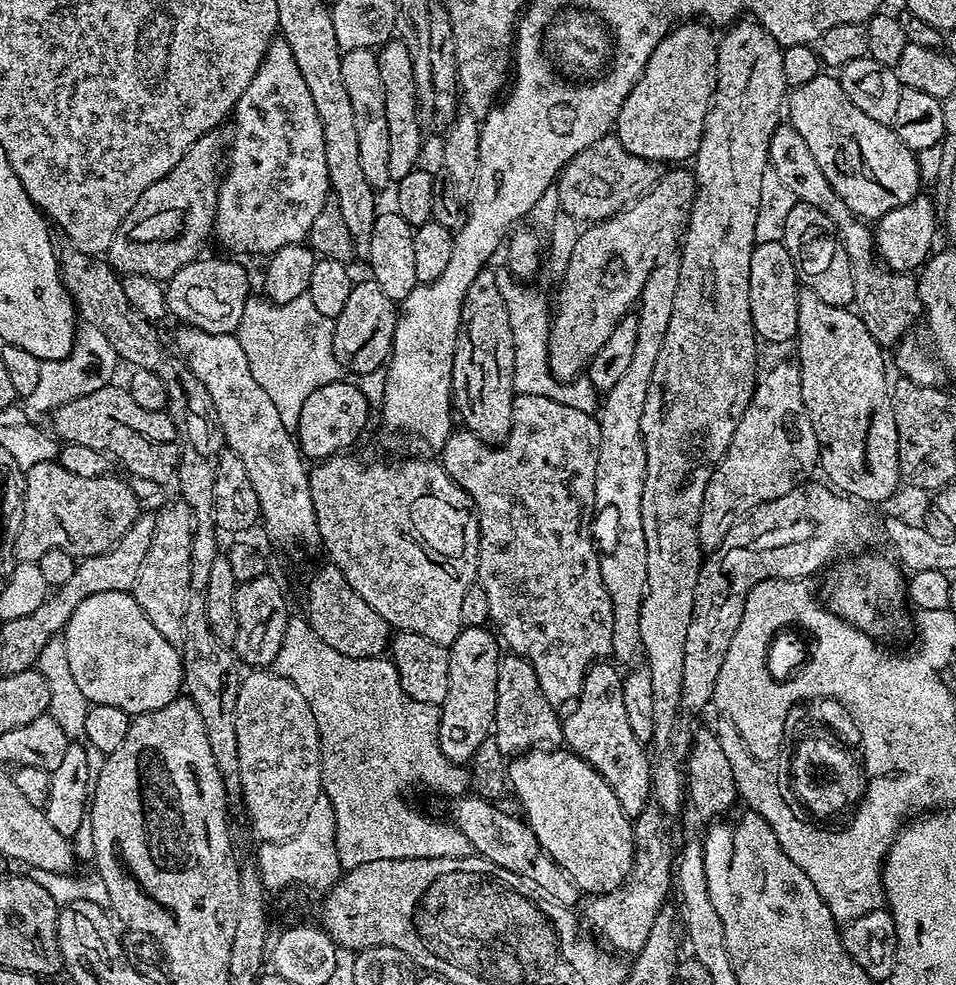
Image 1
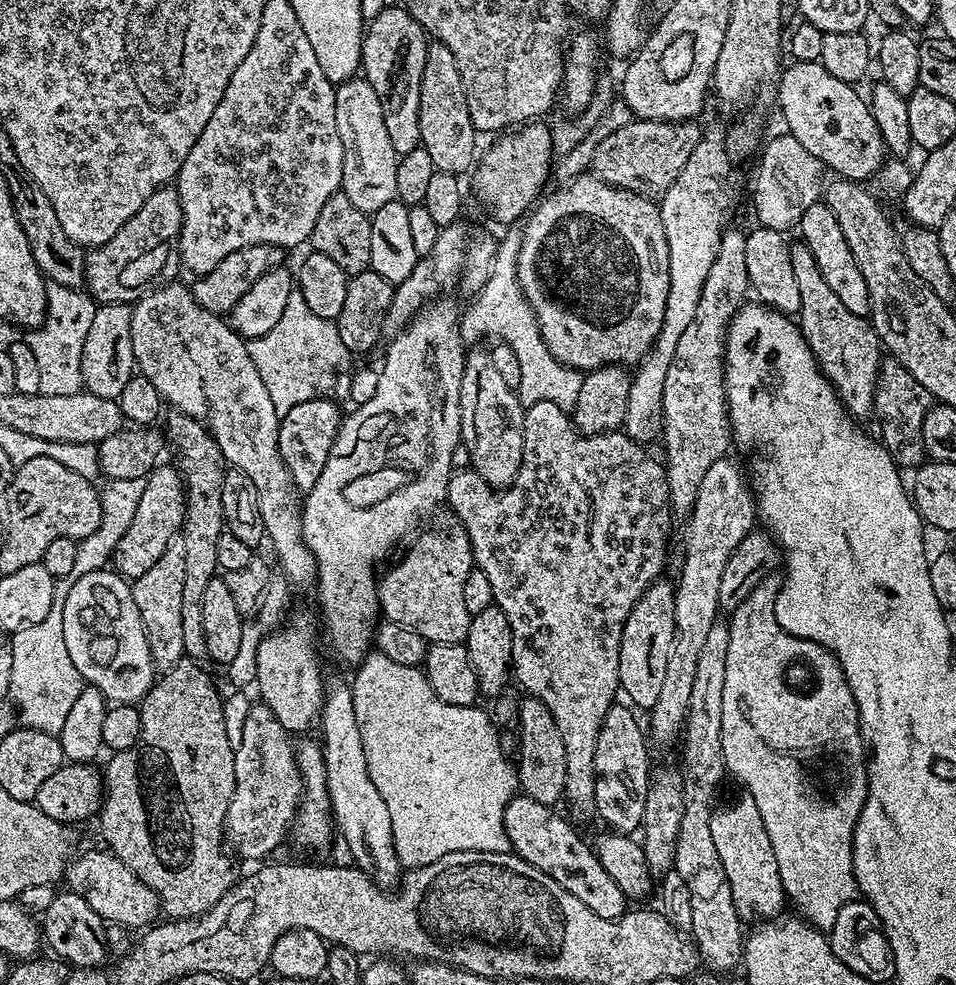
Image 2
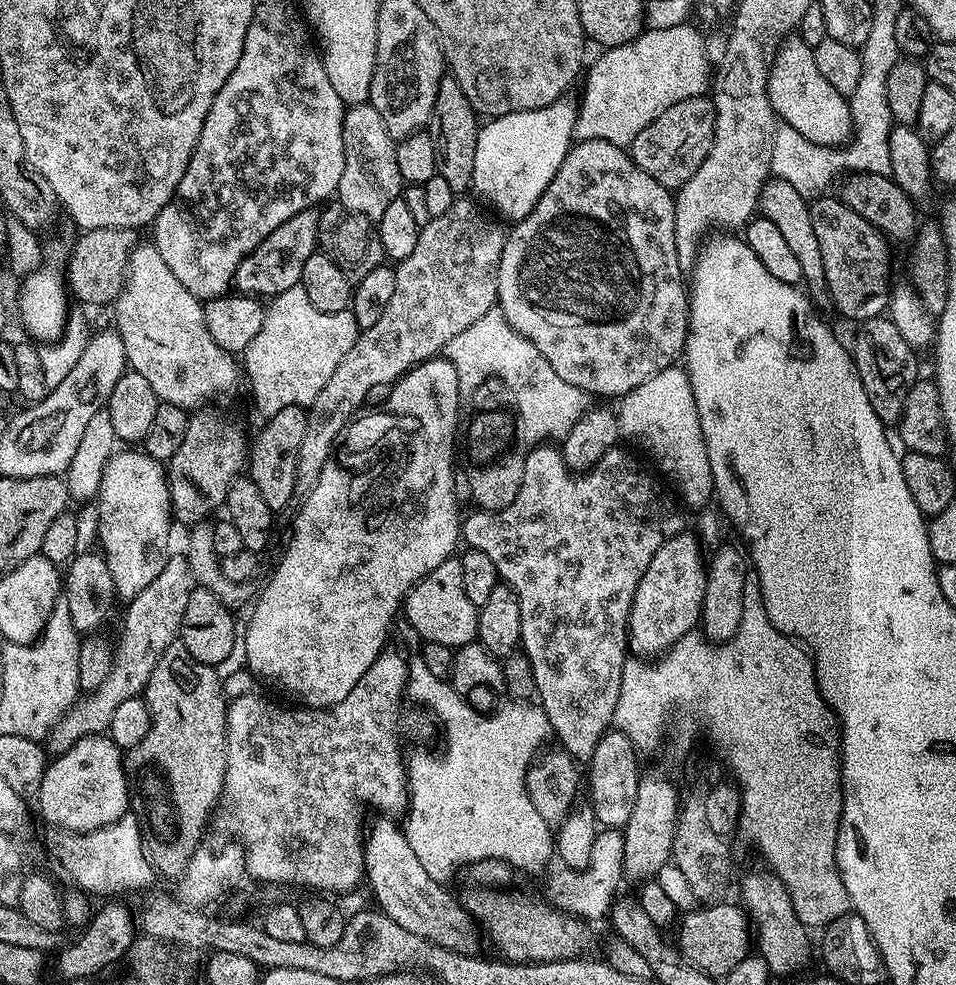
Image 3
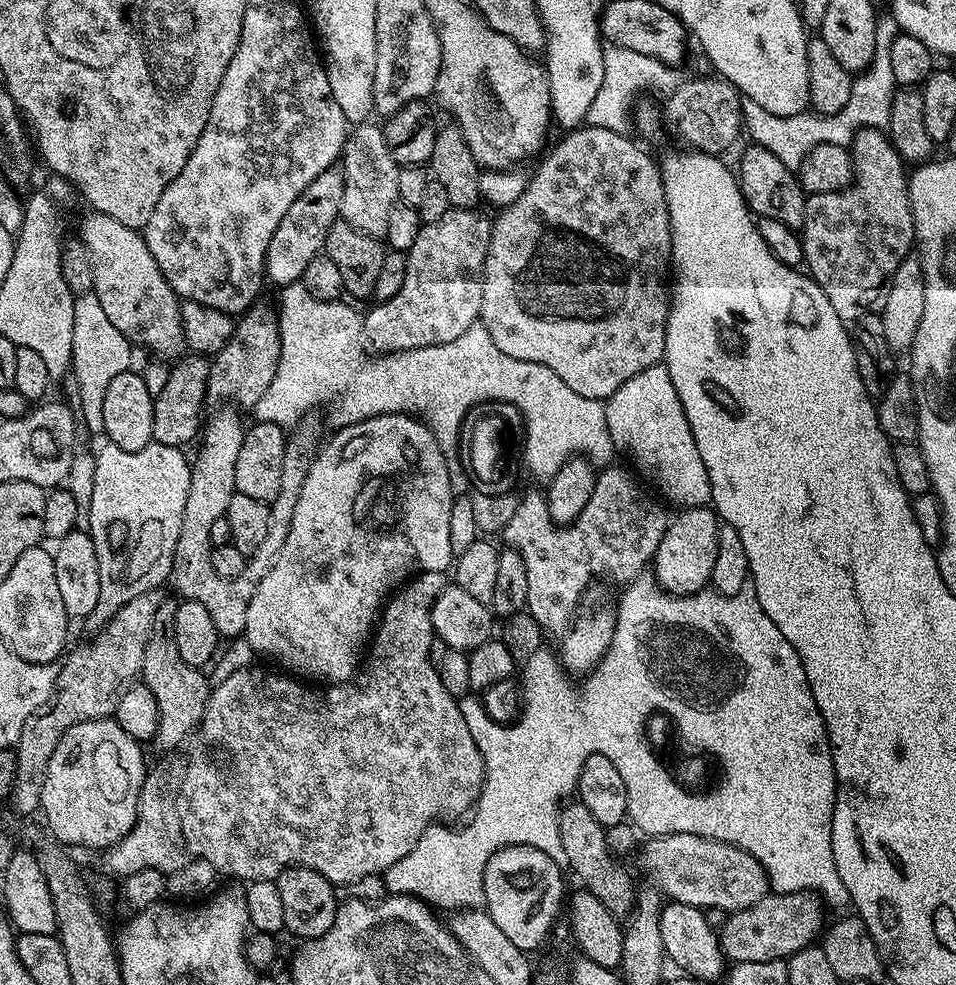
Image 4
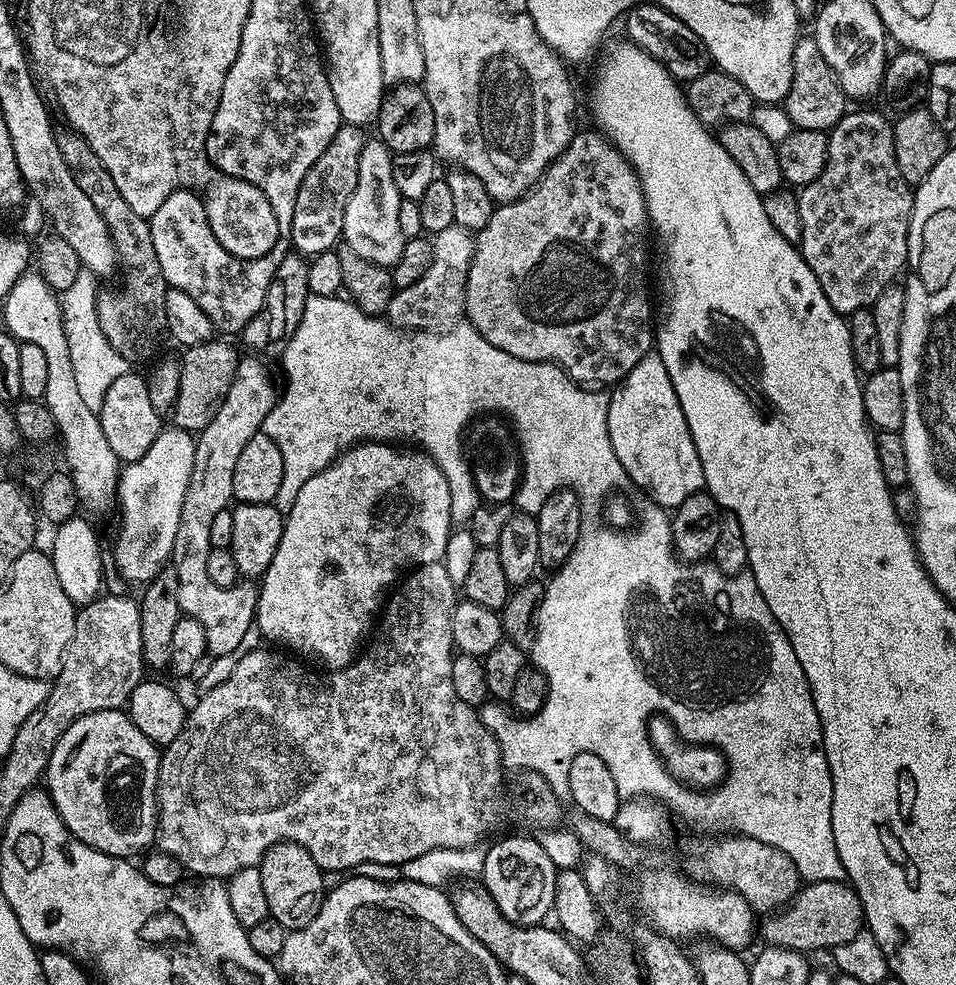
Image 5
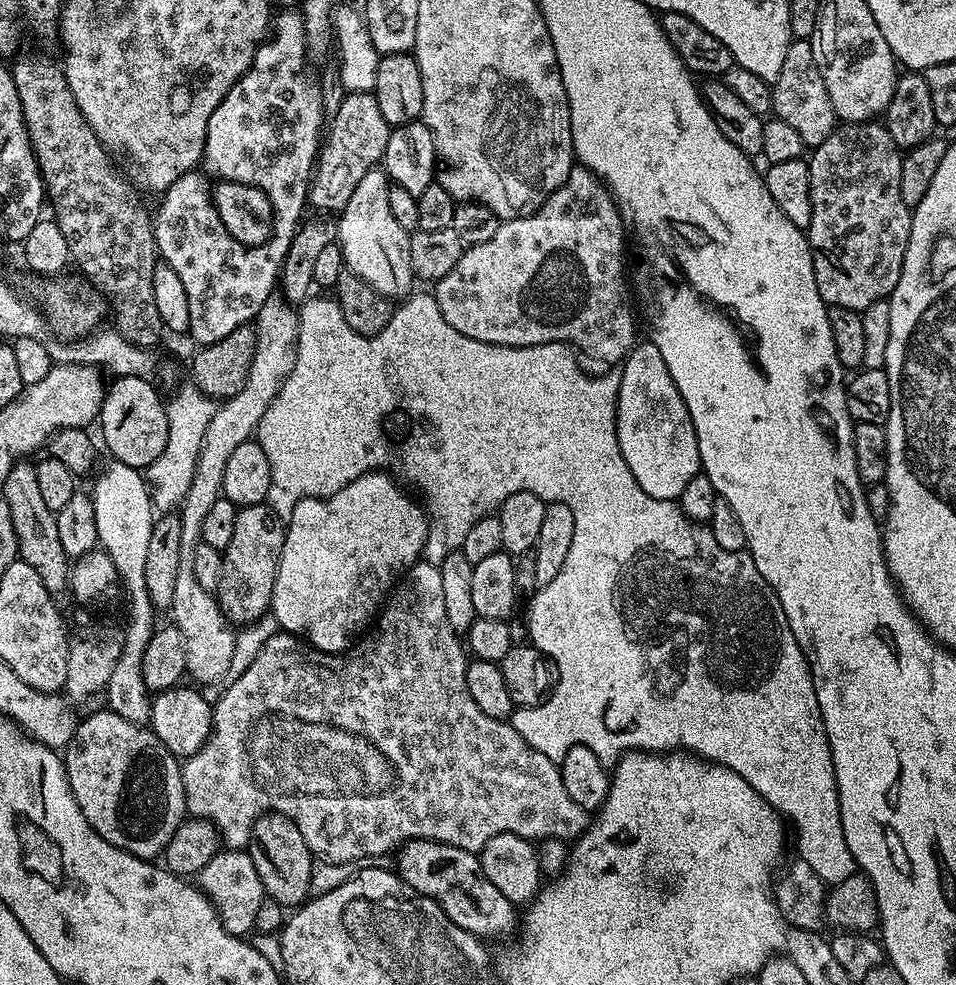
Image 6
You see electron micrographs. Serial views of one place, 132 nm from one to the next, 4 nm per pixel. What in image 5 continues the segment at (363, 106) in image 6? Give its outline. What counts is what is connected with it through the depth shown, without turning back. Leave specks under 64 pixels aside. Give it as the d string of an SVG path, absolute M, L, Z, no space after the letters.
M354 124L341 126L334 134L330 146L326 146L326 150L318 154L318 162L314 162L306 178L302 178L302 186L294 202L290 244L305 258L331 252L341 243L346 218L346 202L350 202L350 194L354 194L358 186L358 158L362 154L362 146L366 139L364 132L363 127Z

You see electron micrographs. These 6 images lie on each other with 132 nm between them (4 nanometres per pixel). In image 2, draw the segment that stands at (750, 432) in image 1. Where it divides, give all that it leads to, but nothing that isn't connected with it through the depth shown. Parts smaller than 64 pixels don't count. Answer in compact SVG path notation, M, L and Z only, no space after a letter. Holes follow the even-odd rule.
M725 458L714 462L702 482L698 486L696 502L687 515L688 537L684 540L684 566L680 570L680 584L675 585L676 606L673 634L673 645L666 665L666 678L663 679L662 690L658 700L650 709L652 716L647 727L653 741L668 744L679 737L682 725L688 719L690 706L690 690L694 690L694 674L698 667L698 654L710 635L710 626L718 622L716 612L721 611L720 587L722 574L726 570L726 562L730 562L730 554L753 531L758 524L758 513L754 493L749 481L740 473L736 464ZM652 727L652 732L651 728ZM656 739L656 740L655 740Z

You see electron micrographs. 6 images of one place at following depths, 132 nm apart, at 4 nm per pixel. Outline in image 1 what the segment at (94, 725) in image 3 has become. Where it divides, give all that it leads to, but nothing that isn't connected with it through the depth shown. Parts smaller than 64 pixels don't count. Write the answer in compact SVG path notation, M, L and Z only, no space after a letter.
M173 498L155 513L156 525L150 550L138 570L138 582L134 582L131 593L138 606L150 618L154 630L166 638L166 642L177 646L182 642L182 621L186 619L186 606L190 598L190 552L192 550L192 508L186 501Z

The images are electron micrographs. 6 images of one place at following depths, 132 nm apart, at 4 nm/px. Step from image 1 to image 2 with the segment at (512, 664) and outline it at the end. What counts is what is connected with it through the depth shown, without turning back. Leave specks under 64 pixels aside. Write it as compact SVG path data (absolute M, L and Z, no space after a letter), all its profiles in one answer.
M525 695L520 701L516 728L520 732L519 791L534 798L534 802L559 805L566 786L566 746L562 746L562 734L558 734L550 710L538 698Z

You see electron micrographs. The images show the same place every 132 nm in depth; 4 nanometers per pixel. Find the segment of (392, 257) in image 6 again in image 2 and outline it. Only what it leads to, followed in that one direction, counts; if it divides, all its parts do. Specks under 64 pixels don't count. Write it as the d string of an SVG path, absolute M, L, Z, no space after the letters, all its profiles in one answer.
M353 78L335 85L335 90L334 118L338 122L338 138L342 138L344 151L340 187L358 210L371 214L396 199L398 157L390 142L390 133L386 131L382 102L378 102L374 86L363 78Z

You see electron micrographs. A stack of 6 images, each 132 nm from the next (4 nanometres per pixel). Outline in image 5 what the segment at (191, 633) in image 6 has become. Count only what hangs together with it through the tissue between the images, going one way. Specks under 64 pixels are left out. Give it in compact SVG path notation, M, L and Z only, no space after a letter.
M240 356L238 370L234 374L234 382L230 382L230 390L223 399L222 406L214 418L197 435L194 467L190 474L190 483L186 488L182 502L182 518L178 522L178 534L174 534L174 546L172 547L172 558L170 567L178 574L178 602L183 615L194 618L194 622L202 624L202 630L206 632L206 646L211 655L228 656L231 652L241 651L240 643L248 636L248 631L253 631L256 618L257 589L252 588L251 583L244 582L235 588L223 588L210 582L210 574L207 573L206 561L209 558L211 519L224 508L228 508L233 501L233 480L235 463L238 462L239 454L249 442L253 435L261 431L266 415L276 404L278 390L272 386L272 376L268 368L256 356Z

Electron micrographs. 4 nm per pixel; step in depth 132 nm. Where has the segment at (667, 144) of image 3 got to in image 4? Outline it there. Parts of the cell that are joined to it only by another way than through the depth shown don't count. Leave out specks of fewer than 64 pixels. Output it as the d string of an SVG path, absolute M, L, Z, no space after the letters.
M715 74L700 76L697 80L685 79L667 97L668 105L662 108L662 120L681 140L681 145L697 152L724 154L724 151L742 136L742 97L731 82Z

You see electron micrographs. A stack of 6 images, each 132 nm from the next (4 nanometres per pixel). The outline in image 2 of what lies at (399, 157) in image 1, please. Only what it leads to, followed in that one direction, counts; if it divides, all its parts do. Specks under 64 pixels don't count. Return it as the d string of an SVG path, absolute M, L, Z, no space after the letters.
M403 6L384 8L367 21L364 30L360 55L362 76L370 82L370 86L374 86L374 94L378 94L378 102L382 102L382 118L386 118L386 131L390 133L390 142L397 157L420 147L418 102L429 43L430 37L424 27Z

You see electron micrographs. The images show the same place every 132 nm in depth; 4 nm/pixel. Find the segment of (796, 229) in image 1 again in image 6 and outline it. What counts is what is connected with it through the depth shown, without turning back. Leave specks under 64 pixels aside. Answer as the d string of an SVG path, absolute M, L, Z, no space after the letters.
M865 122L863 124L841 123L818 147L811 149L807 157L810 170L810 226L806 230L808 245L812 251L814 262L814 278L818 282L818 294L824 303L834 308L849 308L855 312L863 312L866 306L870 306L879 300L887 300L891 296L894 286L898 286L898 278L902 274L902 262L906 258L906 246L910 242L910 230L912 229L913 209L902 202L902 152L896 147L894 138L888 133L887 127L880 122Z

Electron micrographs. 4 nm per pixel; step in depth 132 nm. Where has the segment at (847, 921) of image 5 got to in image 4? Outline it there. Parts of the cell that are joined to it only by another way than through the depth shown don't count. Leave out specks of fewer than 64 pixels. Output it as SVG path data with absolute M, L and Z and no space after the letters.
M772 892L767 896L763 896L758 902L754 902L754 906L731 913L725 919L728 921L722 926L719 925L720 945L725 957L729 961L738 964L742 962L784 960L794 955L798 950L813 947L817 943L818 937L826 928L824 912L826 913L826 908L820 897L811 892Z

